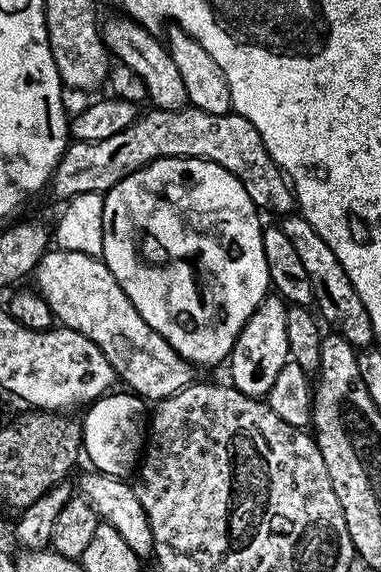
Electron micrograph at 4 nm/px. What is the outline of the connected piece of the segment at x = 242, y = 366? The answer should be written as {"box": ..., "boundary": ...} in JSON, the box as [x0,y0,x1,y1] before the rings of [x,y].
{"box":[227,292,290,399],"boundary":[[[270,292],[251,312],[247,324],[239,332],[239,336],[233,345],[233,351],[229,353],[227,367],[231,384],[239,392],[243,392],[252,398],[264,399],[268,395],[271,384],[279,377],[279,371],[283,364],[290,361],[289,345],[287,344],[287,312],[289,306],[284,298],[276,292]]]}

